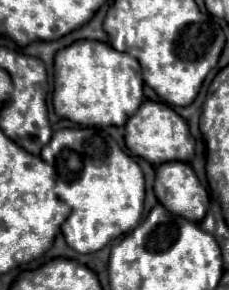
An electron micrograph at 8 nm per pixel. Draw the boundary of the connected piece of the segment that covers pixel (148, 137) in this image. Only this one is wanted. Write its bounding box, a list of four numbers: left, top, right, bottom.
[125,101,195,167]

